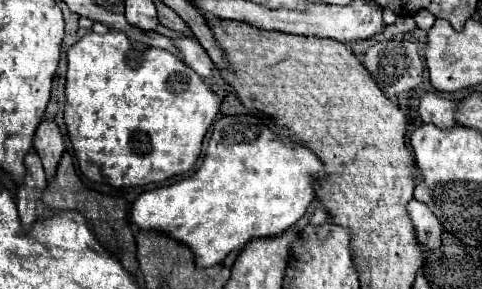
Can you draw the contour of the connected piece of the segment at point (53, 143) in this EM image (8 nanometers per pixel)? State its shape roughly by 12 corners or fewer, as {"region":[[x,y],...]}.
{"region":[[43,120],[35,132],[47,180],[55,178],[65,152],[63,136],[53,120]]}

